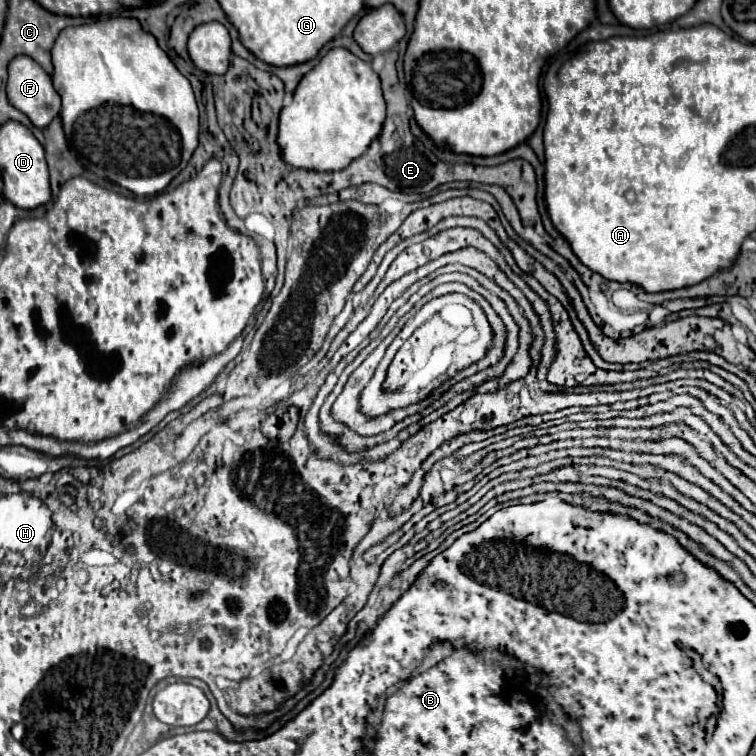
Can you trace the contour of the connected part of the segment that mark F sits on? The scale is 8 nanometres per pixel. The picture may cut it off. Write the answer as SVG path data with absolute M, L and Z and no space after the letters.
M19 55L9 63L7 95L9 103L21 109L39 129L47 127L61 109L61 99L51 85L51 77L27 55Z

